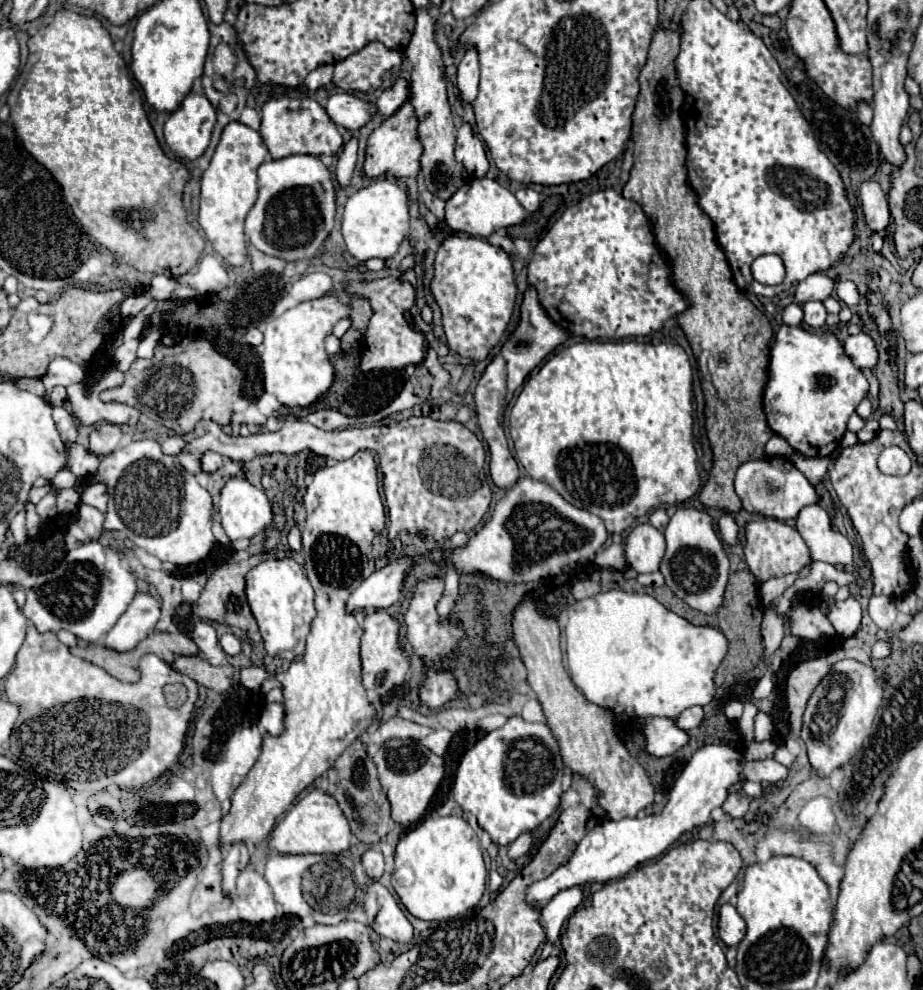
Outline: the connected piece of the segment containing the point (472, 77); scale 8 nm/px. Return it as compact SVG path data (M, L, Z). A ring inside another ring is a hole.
M468 49L464 59L458 65L458 89L464 103L472 103L478 93L480 83L480 67L478 67L478 55L474 49Z

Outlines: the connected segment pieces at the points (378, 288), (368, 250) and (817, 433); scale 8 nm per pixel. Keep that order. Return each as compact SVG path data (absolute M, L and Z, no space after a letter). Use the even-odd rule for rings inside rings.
M384 277L370 283L348 283L350 293L364 295L374 315L368 325L368 333L364 337L364 349L362 349L362 371L374 371L374 369L404 369L406 365L418 365L424 359L424 337L422 333L414 331L408 321L404 319L404 313L414 305L414 289L410 283L398 281L394 277Z
M388 179L372 181L370 185L356 191L348 201L342 217L342 235L348 253L358 259L388 259L392 257L400 243L406 239L410 231L410 215L408 215L408 197L406 193Z
M782 325L776 333L776 341L770 353L774 355L770 355L768 385L764 391L764 411L770 429L776 435L784 437L788 445L804 457L828 457L834 449L838 449L840 439L846 431L846 423L856 409L856 403L860 403L868 395L866 377L856 365L852 365L852 359L844 353L844 347L834 335L822 337L800 327Z

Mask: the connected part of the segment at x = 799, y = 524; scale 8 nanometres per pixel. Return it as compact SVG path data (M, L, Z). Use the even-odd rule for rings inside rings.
M818 503L806 505L796 517L796 529L806 541L812 559L830 565L852 565L854 549L846 535L830 529L830 515Z

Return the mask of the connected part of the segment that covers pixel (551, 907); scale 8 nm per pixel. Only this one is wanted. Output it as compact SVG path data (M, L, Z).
M574 885L572 889L562 889L542 911L542 927L546 931L546 941L541 952L541 959L551 956L554 942L560 938L564 921L574 913L574 909L584 899L584 887Z

